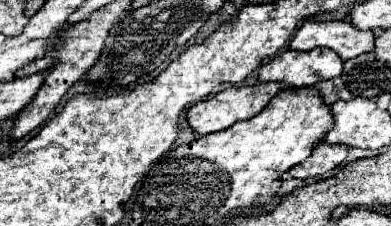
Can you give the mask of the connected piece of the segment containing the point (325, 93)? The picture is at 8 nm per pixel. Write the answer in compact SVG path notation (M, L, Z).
M331 78L331 80L319 82L315 88L319 90L319 96L327 106L331 106L337 100L351 100L353 98L353 94L345 88L341 78Z

